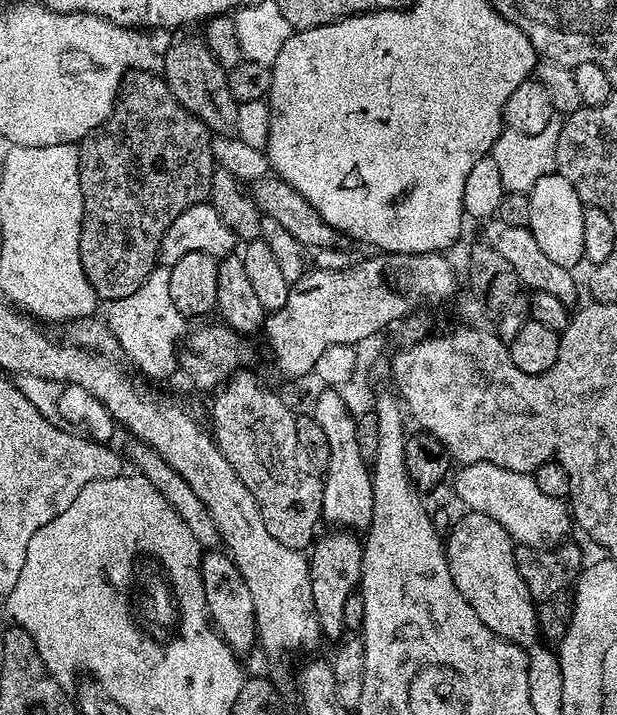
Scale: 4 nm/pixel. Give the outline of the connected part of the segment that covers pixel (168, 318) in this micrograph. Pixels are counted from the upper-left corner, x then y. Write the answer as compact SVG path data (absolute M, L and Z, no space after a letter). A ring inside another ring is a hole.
M157 265L142 282L142 286L124 298L109 303L105 323L115 338L117 347L148 376L166 378L180 364L178 340L185 335L186 318L175 309L170 297L169 267Z

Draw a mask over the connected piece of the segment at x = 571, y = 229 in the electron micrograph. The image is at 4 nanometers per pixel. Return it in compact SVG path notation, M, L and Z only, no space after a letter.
M557 172L538 178L529 192L530 222L528 227L538 246L558 266L572 270L586 256L584 248L585 205L566 178Z

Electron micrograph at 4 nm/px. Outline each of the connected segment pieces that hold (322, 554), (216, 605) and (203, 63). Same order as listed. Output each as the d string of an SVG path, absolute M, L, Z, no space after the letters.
M332 530L329 536L323 536L315 541L310 552L308 561L310 594L314 594L314 610L318 614L321 633L327 639L329 636L330 639L339 641L346 632L344 627L346 598L353 596L360 586L364 545L361 537L356 537L359 535L352 530Z
M224 550L205 551L200 558L200 573L206 594L204 604L208 607L208 619L213 629L220 633L237 657L244 658L244 655L252 647L255 649L258 644L254 598L251 596L249 588L246 587L246 578L242 578L238 566Z
M177 35L166 50L162 75L170 86L170 94L178 98L178 102L190 115L197 116L207 126L209 133L217 136L236 136L240 105L228 89L227 71L218 66L218 62L206 46L203 35Z

